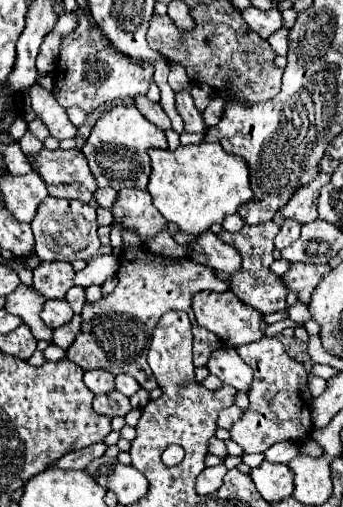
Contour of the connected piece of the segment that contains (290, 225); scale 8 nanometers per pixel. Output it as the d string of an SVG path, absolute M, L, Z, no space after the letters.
M292 219L284 221L284 225L280 227L280 233L278 233L276 239L274 239L276 249L284 249L284 247L288 247L288 245L294 243L298 237L300 237L300 225L294 223Z

